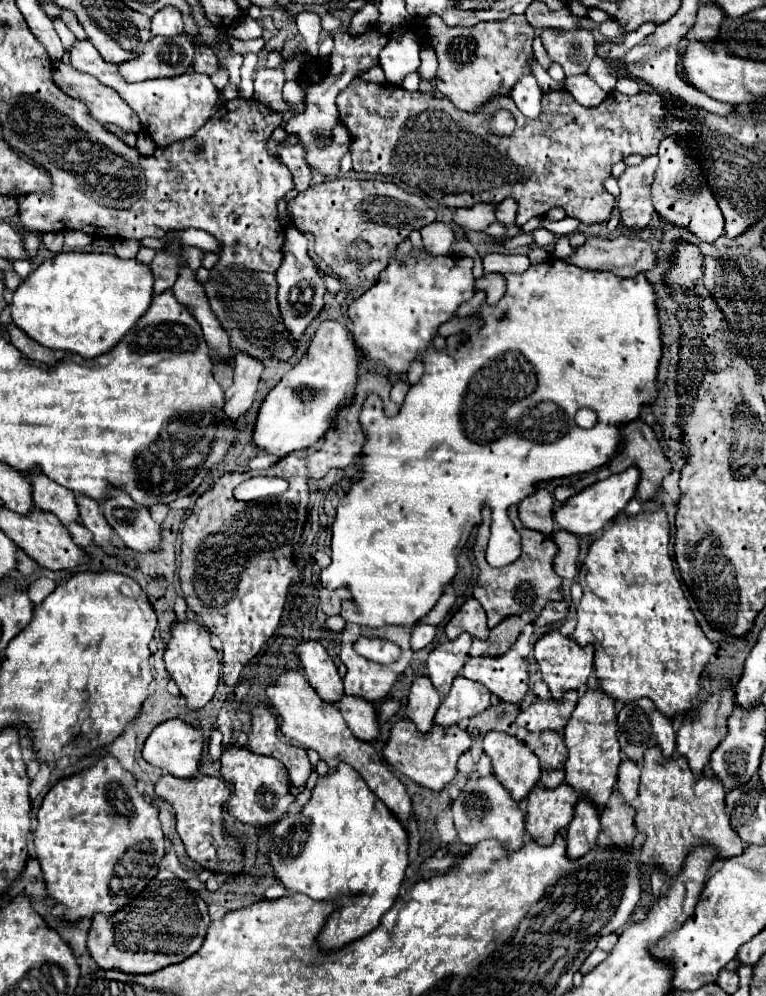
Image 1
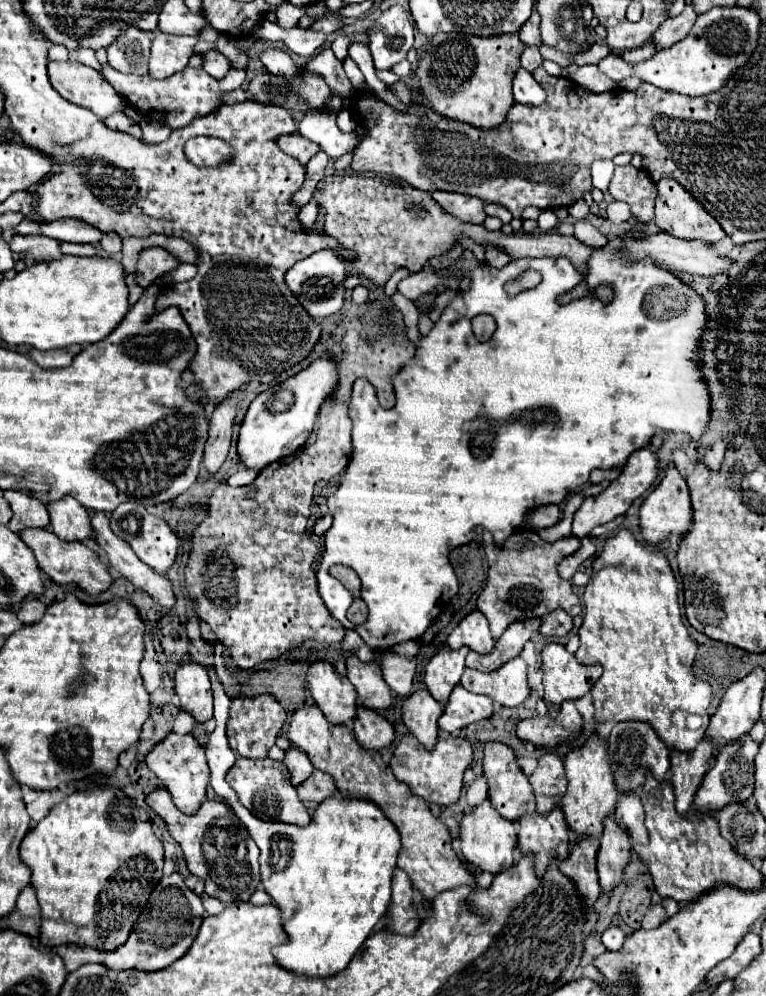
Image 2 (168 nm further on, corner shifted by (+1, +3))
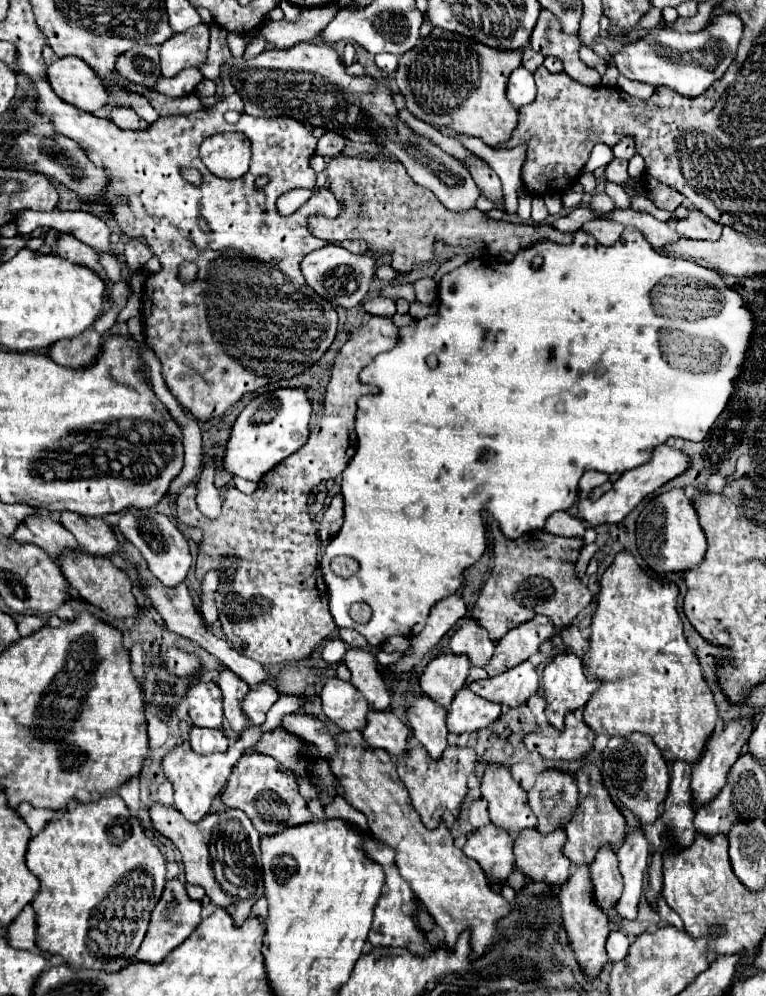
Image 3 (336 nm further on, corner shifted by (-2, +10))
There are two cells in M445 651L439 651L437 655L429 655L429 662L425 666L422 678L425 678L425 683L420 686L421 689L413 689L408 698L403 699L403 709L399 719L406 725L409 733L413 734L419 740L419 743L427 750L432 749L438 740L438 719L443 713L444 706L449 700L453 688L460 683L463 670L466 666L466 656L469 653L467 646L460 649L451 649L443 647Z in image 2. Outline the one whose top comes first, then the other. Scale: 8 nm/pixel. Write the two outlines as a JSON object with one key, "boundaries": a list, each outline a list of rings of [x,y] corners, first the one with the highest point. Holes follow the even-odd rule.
{"boundaries":[[[[464,646],[454,650],[448,647],[443,649],[445,651],[439,651],[437,655],[429,655],[429,662],[422,675],[425,683],[422,685],[431,692],[434,699],[445,706],[453,688],[460,683],[469,648]]],[[[423,686],[413,689],[408,698],[403,699],[403,709],[399,719],[406,725],[409,733],[419,740],[427,750],[432,749],[438,740],[438,719],[443,713],[441,705],[431,692]]]]}

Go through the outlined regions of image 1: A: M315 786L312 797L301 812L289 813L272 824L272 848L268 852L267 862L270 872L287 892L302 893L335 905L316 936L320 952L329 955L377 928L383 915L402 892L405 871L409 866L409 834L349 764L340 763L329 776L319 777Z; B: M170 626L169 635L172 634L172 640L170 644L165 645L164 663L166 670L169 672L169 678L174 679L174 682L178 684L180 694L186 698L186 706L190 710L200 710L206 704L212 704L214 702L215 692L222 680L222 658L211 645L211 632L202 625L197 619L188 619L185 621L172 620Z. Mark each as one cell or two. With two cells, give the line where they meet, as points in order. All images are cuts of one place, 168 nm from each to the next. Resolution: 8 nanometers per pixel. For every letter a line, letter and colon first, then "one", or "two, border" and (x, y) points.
A: one
B: one

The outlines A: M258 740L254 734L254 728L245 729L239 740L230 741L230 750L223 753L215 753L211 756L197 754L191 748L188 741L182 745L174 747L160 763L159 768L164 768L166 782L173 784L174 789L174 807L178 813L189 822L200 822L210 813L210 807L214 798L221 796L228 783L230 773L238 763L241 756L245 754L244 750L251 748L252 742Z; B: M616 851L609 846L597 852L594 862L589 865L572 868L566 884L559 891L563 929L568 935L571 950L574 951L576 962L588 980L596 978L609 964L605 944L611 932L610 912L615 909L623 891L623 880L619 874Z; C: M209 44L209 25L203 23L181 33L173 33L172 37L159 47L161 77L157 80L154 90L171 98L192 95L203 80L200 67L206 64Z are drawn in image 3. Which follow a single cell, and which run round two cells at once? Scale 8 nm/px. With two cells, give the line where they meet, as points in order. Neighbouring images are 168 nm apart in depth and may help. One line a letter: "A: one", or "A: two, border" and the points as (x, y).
A: one
B: two, border (589, 865), (590, 898), (609, 914)
C: two, border (199, 69), (185, 68), (172, 77), (161, 77)

